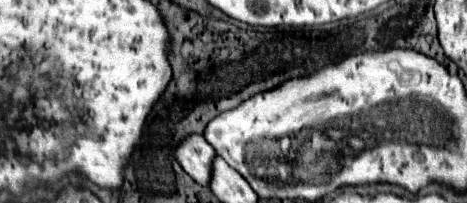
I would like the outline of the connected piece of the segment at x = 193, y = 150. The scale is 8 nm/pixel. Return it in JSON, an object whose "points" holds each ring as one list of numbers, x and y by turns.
{"points":[[190,136,182,140,176,150,180,166,202,186,210,184,210,166,216,158,216,150,206,142,204,136]]}

